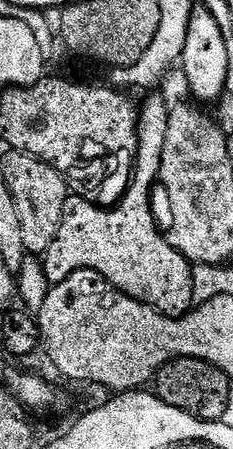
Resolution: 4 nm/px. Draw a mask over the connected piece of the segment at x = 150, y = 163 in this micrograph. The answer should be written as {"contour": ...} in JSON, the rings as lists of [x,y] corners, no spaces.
{"contour":[[[159,92],[146,95],[147,103],[139,110],[139,155],[135,157],[135,173],[123,201],[114,208],[104,208],[83,198],[68,197],[57,240],[53,240],[47,253],[42,255],[41,273],[54,284],[64,282],[78,270],[92,270],[101,275],[103,281],[113,284],[133,300],[144,302],[170,318],[181,318],[193,306],[193,266],[185,256],[181,256],[181,252],[168,244],[161,230],[155,227],[155,214],[151,211],[151,185],[156,185],[161,168],[161,152],[165,152],[165,132],[169,132],[169,102],[155,93]]]}

